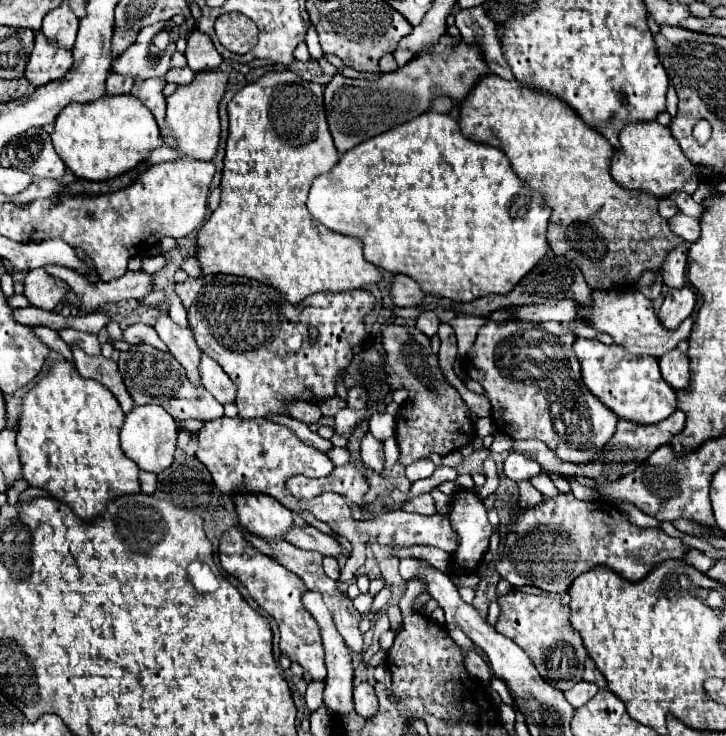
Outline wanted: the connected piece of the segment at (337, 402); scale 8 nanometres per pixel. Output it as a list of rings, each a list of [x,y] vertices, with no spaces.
[[[332,397],[332,399],[324,399],[324,401],[320,401],[318,407],[320,407],[322,415],[334,417],[336,411],[340,411],[340,409],[344,409],[344,407],[348,407],[348,405],[346,405],[346,401],[340,399],[340,397]]]

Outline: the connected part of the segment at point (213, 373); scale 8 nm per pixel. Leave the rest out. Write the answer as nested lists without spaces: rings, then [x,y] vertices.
[[[202,353],[202,357],[200,357],[198,371],[200,371],[202,385],[216,397],[216,401],[220,401],[220,403],[234,401],[234,397],[236,397],[234,383],[226,377],[222,367],[214,359],[210,359],[206,353]]]

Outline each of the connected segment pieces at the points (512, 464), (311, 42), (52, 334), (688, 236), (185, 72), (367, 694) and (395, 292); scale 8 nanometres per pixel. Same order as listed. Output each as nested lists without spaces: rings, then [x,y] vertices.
[[[510,453],[508,459],[504,461],[504,473],[514,483],[522,483],[522,481],[530,481],[532,477],[540,475],[542,469],[538,469],[538,463],[534,459],[522,457],[518,453]]]
[[[310,23],[310,29],[308,29],[306,45],[308,45],[308,51],[310,51],[312,59],[320,59],[322,57],[322,49],[320,49],[320,43],[318,43],[318,33],[316,33],[316,27],[312,23]]]
[[[30,327],[30,329],[32,329],[32,333],[34,333],[46,347],[50,347],[52,351],[62,353],[64,359],[70,359],[70,361],[72,361],[70,347],[60,339],[60,335],[58,335],[56,331],[52,331],[52,329],[48,329],[48,327]]]
[[[678,213],[668,223],[670,223],[670,229],[678,237],[682,237],[686,243],[696,243],[698,241],[698,237],[700,237],[700,221],[698,219],[688,217],[684,213]]]
[[[184,67],[184,69],[170,69],[164,77],[166,77],[166,81],[168,81],[168,83],[188,85],[188,83],[194,79],[194,73],[192,73],[188,67]]]
[[[360,681],[354,685],[354,705],[356,713],[364,719],[372,717],[378,711],[378,699],[374,695],[374,687],[368,681]]]
[[[394,275],[392,281],[392,299],[396,307],[418,307],[424,303],[426,293],[420,289],[420,285],[406,277],[406,275]]]

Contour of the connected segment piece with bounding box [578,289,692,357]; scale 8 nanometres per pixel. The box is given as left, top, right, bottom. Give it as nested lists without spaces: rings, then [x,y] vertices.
[[[592,291],[594,303],[590,307],[578,307],[578,317],[586,319],[590,325],[594,325],[596,331],[608,333],[614,343],[622,345],[626,351],[634,355],[652,355],[652,357],[662,357],[664,353],[676,349],[676,345],[684,339],[688,339],[690,329],[692,329],[692,319],[684,319],[676,329],[666,329],[656,315],[652,301],[644,297],[640,291],[624,291],[624,293],[614,293],[614,291]]]

